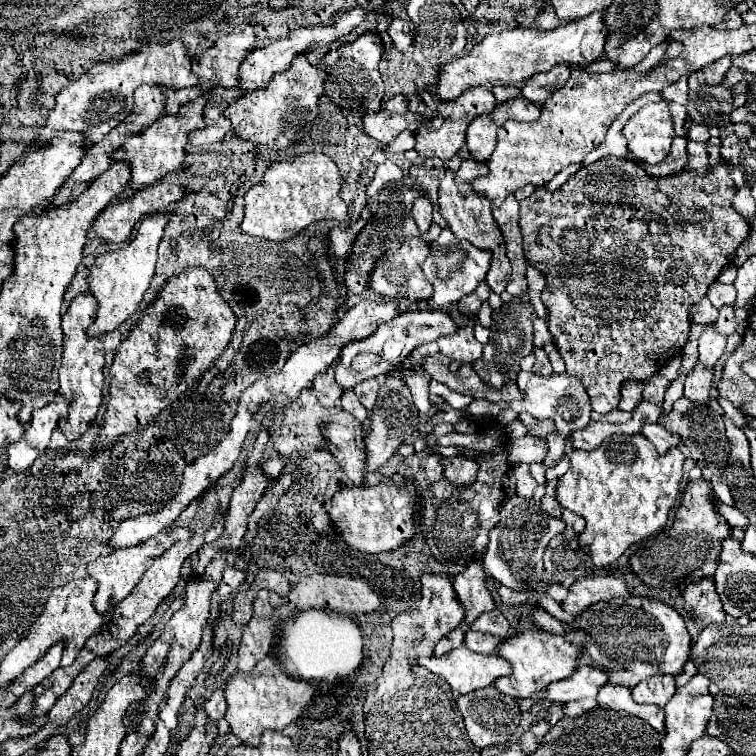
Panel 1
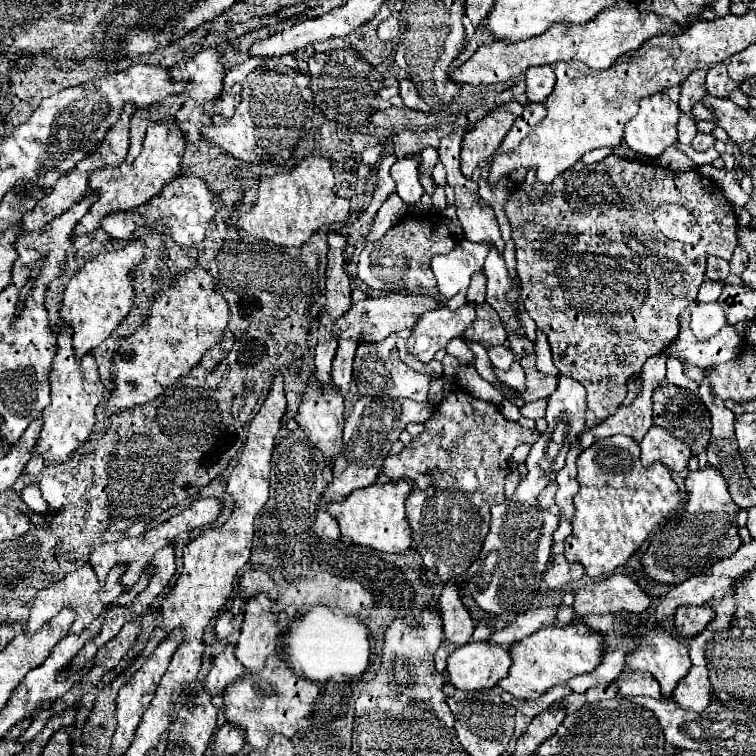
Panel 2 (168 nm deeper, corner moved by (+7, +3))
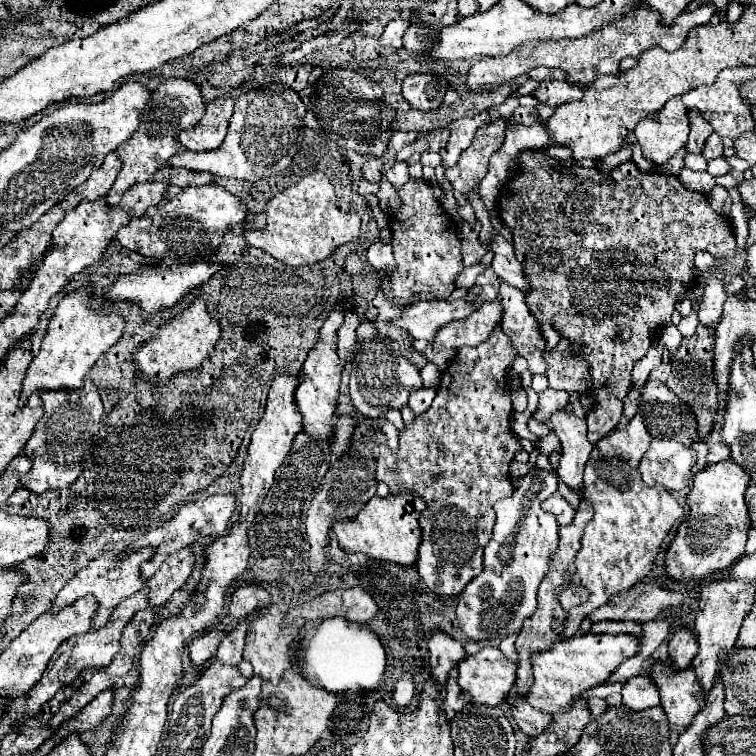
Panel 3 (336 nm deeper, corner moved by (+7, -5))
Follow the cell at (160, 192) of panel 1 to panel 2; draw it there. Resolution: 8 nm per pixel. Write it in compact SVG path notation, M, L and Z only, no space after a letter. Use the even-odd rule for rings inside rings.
M180 176L166 186L166 192L162 192L158 200L150 200L150 204L144 204L134 212L114 212L114 216L106 216L106 220L102 220L102 228L118 240L130 240L132 234L144 226L156 234L170 234L174 240L200 240L200 236L206 238L206 230L220 208L222 198L208 188L206 180L198 176Z

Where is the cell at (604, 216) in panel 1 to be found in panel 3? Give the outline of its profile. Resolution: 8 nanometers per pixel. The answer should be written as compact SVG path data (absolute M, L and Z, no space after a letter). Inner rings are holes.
M526 150L526 152L522 152L522 170L520 170L520 176L508 180L502 186L502 194L500 194L500 218L504 220L504 224L510 228L512 236L514 236L516 258L522 264L526 282L530 282L530 288L532 288L530 292L526 292L526 304L528 304L532 316L540 324L544 324L544 322L552 324L560 332L562 340L570 340L570 344L574 344L572 356L582 356L582 360L586 360L586 366L590 368L594 406L588 412L586 422L588 422L588 440L592 444L596 444L600 438L604 438L610 432L614 432L616 426L620 424L624 398L626 398L626 394L630 392L630 386L632 386L632 374L630 372L632 372L634 364L638 360L642 360L642 356L646 356L646 352L652 346L656 334L662 328L666 328L666 326L672 324L670 316L676 310L676 304L678 304L678 298L682 296L682 292L690 294L690 288L694 286L694 280L696 280L694 266L692 266L694 252L706 250L706 248L720 248L720 258L726 258L726 262L728 262L736 254L736 240L734 240L734 232L732 232L732 226L730 226L728 218L724 218L722 214L718 214L718 212L714 212L710 208L710 202L708 202L706 194L688 190L676 176L640 172L634 162L624 162L624 164L620 164L614 170L608 170L608 172L602 172L598 168L582 168L578 164L574 164L570 168L560 168L560 170L554 168L554 166L556 166L554 158L548 158L540 150ZM670 220L686 220L690 224L690 228L692 228L692 234L690 236L682 236L678 240L666 238L664 236L664 224L670 222ZM622 328L630 328L630 340L618 340L618 332L622 332Z

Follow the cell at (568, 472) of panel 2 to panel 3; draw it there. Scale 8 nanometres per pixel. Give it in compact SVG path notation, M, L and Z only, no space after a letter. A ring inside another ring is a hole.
M554 412L550 416L552 430L562 442L562 458L558 466L560 480L574 492L582 492L582 472L590 460L592 444L586 440L586 420L570 416L568 412Z

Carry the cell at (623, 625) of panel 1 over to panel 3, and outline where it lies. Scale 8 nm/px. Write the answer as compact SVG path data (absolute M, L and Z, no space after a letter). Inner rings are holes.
M654 662L648 668L648 676L654 678L658 686L670 728L682 734L690 726L694 714L704 706L704 694L694 672L690 668L674 670L670 662Z

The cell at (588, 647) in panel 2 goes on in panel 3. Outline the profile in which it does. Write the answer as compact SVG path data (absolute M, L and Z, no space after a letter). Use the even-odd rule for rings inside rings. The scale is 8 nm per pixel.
M582 634L560 642L554 642L548 650L532 654L534 682L526 692L526 702L540 712L564 712L570 708L576 696L582 696L588 688L608 680L608 676L620 666L622 660L638 652L638 638L632 634Z

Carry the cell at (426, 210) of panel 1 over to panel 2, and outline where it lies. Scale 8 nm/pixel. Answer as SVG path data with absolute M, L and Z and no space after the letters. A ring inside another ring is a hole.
M402 158L396 160L390 168L390 176L396 182L398 196L410 206L420 202L424 188L418 182L418 160L416 158Z

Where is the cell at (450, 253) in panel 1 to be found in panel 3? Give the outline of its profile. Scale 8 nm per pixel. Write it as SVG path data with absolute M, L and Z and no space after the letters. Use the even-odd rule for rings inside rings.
M486 252L478 264L464 268L464 270L458 274L458 278L454 280L454 286L456 286L456 288L466 288L466 290L470 290L470 288L474 286L474 280L478 278L478 274L482 274L482 272L490 266L492 256L494 256L492 252Z

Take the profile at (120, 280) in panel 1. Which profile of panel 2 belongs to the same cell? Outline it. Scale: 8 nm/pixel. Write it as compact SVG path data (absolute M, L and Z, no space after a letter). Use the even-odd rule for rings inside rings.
M138 240L124 246L122 250L114 250L112 254L108 252L96 256L78 274L70 278L58 312L62 324L72 328L72 344L76 360L82 360L84 354L100 346L130 312L134 292L128 272L132 266L142 262L142 256L144 256L144 244Z

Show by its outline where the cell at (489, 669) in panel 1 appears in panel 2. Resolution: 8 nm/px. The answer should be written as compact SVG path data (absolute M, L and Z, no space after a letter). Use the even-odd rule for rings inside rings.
M468 642L448 658L448 680L458 690L490 690L508 676L512 658L504 646Z

